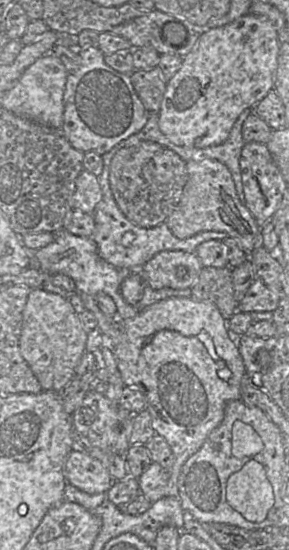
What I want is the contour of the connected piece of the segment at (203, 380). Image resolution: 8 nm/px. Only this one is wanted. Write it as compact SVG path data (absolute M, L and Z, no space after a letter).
M191 297L167 298L154 303L134 318L126 319L124 326L124 341L112 345L111 350L125 386L139 389L145 395L152 427L171 447L174 464L169 470L166 496L178 497L183 464L220 425L227 403L241 399L241 383L247 375L245 365L238 347L229 336L228 322L210 302L197 302Z

